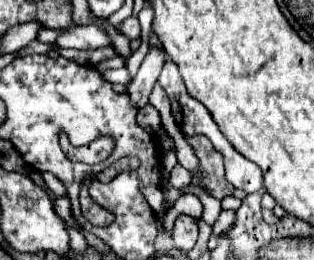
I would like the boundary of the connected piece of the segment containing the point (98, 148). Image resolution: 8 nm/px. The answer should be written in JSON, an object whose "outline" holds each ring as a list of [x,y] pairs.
{"outline":[[[61,134],[61,148],[63,148],[65,156],[73,162],[87,162],[87,164],[103,162],[113,148],[111,142],[113,142],[111,138],[99,138],[91,144],[85,144],[85,146],[73,146],[69,142],[69,138],[65,138],[65,134]]]}

